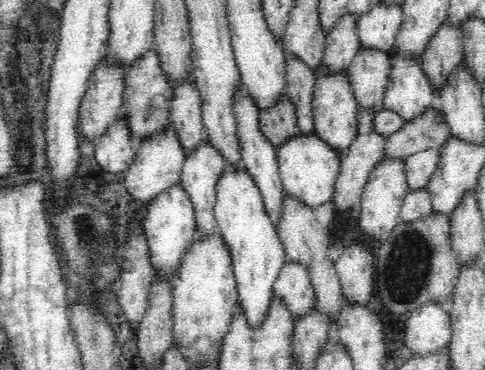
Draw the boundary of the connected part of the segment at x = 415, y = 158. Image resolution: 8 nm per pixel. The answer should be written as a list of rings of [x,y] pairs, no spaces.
[[[435,148],[417,150],[417,153],[408,155],[404,159],[407,189],[427,186],[428,181],[437,169],[439,158],[440,150]]]

